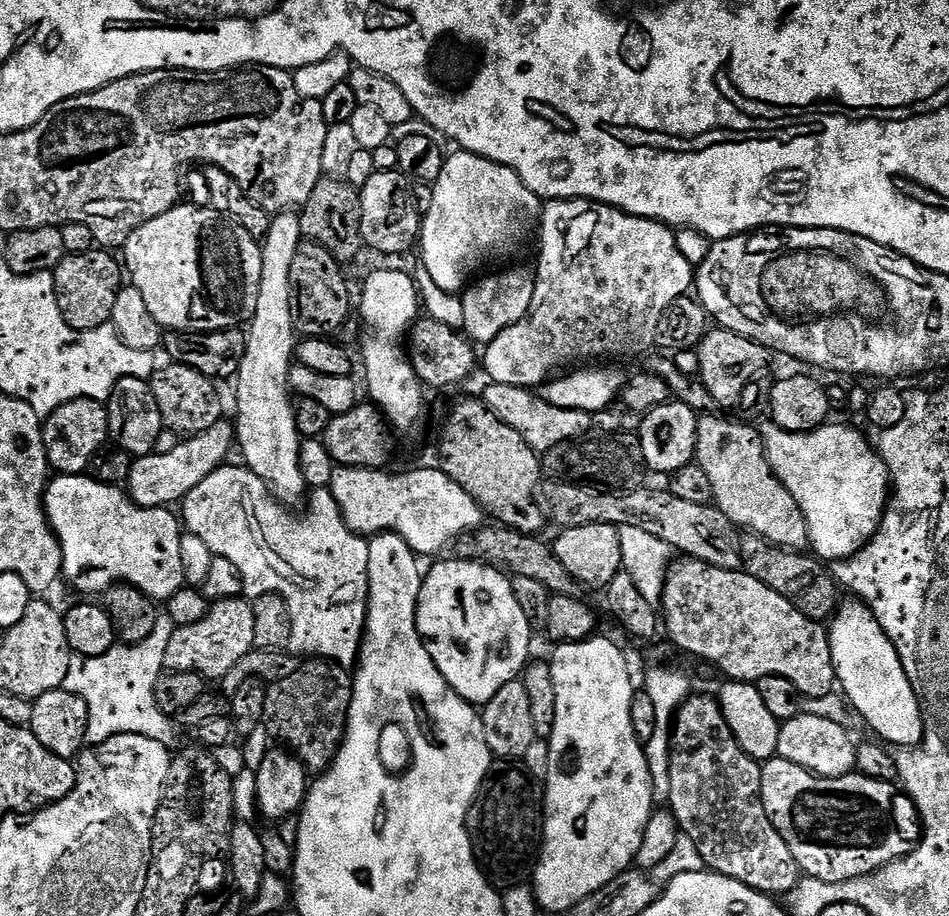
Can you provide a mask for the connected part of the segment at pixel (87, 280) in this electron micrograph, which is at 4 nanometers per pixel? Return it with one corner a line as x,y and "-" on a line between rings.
93,250
65,255
64,261
55,270
56,301
60,312
65,322
79,332
105,327
111,321
114,298
118,298
122,287
122,264
108,252
111,251

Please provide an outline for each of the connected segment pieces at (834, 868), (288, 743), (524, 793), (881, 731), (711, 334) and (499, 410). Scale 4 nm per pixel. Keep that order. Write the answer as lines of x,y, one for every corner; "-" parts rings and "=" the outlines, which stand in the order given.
773,758
763,761
760,769
760,793
762,794
762,802
766,814
770,818
770,822
774,826
774,830
778,830
778,834
782,834
782,838
786,842
786,846
790,846
790,854
794,854
794,862
798,862
801,873
804,876
813,876
822,882
830,882
831,884
841,884
842,882
850,882
854,878
862,878
869,876
871,872
876,872
879,868
885,868
890,862
901,860
903,856
908,856
916,849
920,843
922,835
922,825
920,823
920,811
916,808
916,803
907,796
903,791
896,792
897,785
895,783
887,784
881,780
874,778
866,778
859,774
849,774
846,776
816,776
813,772
807,772
802,766
798,766
789,760
781,760
=
312,658
297,665
289,678
267,687
262,718
266,730
277,743
295,753
312,774
319,774
332,764
339,752
348,725
348,712
353,698
351,673
329,660
=
516,762
493,763
492,767
488,769
488,777
484,779
482,786
478,790
475,802
472,803
472,809
468,812
468,836
472,839
472,853
476,855
476,862
480,866
480,871
492,881
493,885
507,890
519,884
528,884
533,879
540,859
540,845
544,838
544,817
544,794
541,785
528,773
527,768
=
863,602
852,603
856,604
841,603
839,605
836,615
831,619
830,631
828,633
828,641
830,642
830,650
832,651
832,664
836,668
836,679
838,681
839,687
841,689
844,687
845,693
843,692
843,695
846,697
846,700
846,695
848,695
848,700
853,704
854,707
856,707
857,714
860,715
861,718
864,719
865,722
868,723
869,726
872,727
878,735
881,736
877,737
879,737
879,739
883,741
885,745
893,746
892,744
896,744
895,747
897,749
915,748
924,739
924,723
922,722
922,714
920,713
920,703
914,694
914,690
910,686
910,682
906,678
906,670
898,658
898,650
894,646
894,642
889,638
888,635
885,634
884,627
882,627
881,624
876,621
876,616
872,613
871,608
869,608
868,605
=
719,326
709,327
699,348
695,349
694,356
700,367
698,379
706,386
706,390
710,390
717,405
739,405
744,399
746,386
750,386
750,382
756,377
765,375
769,371
768,363
774,359
773,353
764,344
=
489,383
487,387
488,389
482,393
484,405
492,411
494,418
506,422
510,430
518,430
518,434
522,434
525,442
538,454
549,452
552,448
559,448
561,444
581,439
587,433
584,431
594,420
593,413
552,406
530,388
493,383

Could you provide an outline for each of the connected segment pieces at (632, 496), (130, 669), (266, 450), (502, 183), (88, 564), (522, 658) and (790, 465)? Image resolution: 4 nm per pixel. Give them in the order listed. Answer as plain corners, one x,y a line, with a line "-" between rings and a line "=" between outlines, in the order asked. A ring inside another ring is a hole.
563,478
545,483
542,488
542,507
547,519
552,520
561,529
591,524
614,524
638,526
654,538
662,538
677,553
685,557
702,560
719,568
739,569
741,533
735,524
722,514
722,510
707,504
698,506
695,502
686,502
674,498
667,490
655,492
652,488
641,486
631,492
619,490
601,490
590,484
572,484
=
161,614
145,642
117,644
104,655
72,656
63,689
86,702
88,720
84,741
89,747
126,733
136,733
167,745
173,743
175,723
156,705
156,684
165,671
166,649
174,628
173,620
=
295,211
271,217
268,234
263,238
260,250
262,282
258,290
258,306
247,325
246,354
240,363
240,371
234,377
234,427
238,452
244,455
246,467
267,482
273,496
285,506
296,506
292,504
300,499
303,501
306,496
300,465
302,437
296,425
296,409
288,382
288,372
294,366
294,349
298,343
297,333
292,327
290,266
294,266
294,254
298,254
301,243
300,217
=
456,150
445,159
442,174
438,174
436,183
431,185
432,201
422,216
418,253
424,259
424,268
433,284
444,292
463,293
469,287
472,275
487,260
496,260
499,256
508,256
528,235
533,235
542,215
541,197
535,196
506,166
493,160
482,158
473,152
=
56,474
44,489
44,512
52,531
56,533
64,563
63,579
69,580
80,592
108,591
110,581
123,582
146,593
151,600
167,602
179,588
185,587
182,570
182,524
175,511
168,508
140,508
120,486
97,484
87,475
66,476
=
451,559
434,565
429,572
427,569
424,581
420,587
420,593
418,594
418,602
416,603
416,625
418,626
418,634
424,639
426,650
430,654
430,658
434,658
434,666
438,666
442,678
446,678
446,682
467,704
483,706
490,702
490,698
494,698
494,694
498,694
498,690
502,690
502,686
506,686
511,680
517,679
523,673
530,660
528,647
532,644
534,633
530,622
526,618
526,614
522,614
522,606
518,606
518,598
514,598
514,590
512,589
512,582
509,577
490,566
479,564
473,560
=
768,418
758,428
774,474
782,486
790,490
794,502
798,502
806,518
811,551
824,562
848,560
854,553
863,550
871,542
872,535
880,529
884,509
890,499
888,467
879,451
868,445
867,438
858,429
832,423
825,422
813,432
787,432

